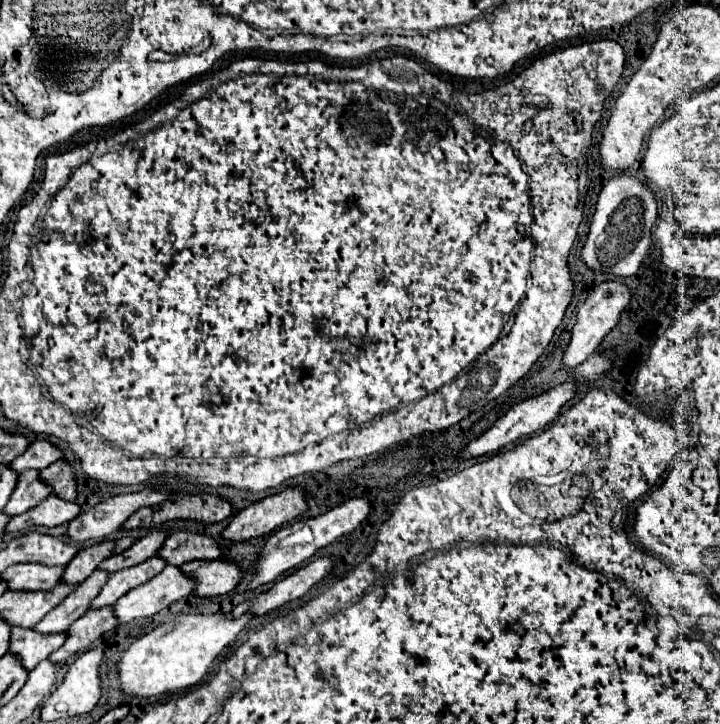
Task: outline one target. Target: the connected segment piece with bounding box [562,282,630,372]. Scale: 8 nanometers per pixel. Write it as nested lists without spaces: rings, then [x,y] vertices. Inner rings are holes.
[[[602,282],[600,286],[596,286],[590,292],[586,302],[578,308],[578,320],[572,328],[570,344],[566,346],[564,356],[562,356],[562,370],[572,372],[578,364],[582,364],[588,356],[592,356],[598,350],[604,336],[618,324],[620,312],[628,306],[628,302],[630,302],[630,290],[624,284],[618,284],[618,282]]]

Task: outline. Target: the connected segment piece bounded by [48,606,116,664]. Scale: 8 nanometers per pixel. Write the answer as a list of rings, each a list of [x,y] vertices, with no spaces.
[[[102,608],[102,610],[88,610],[80,620],[76,620],[68,630],[66,630],[66,642],[48,656],[52,664],[60,664],[72,654],[84,652],[92,642],[102,638],[106,632],[116,628],[116,618],[112,614],[112,608]]]

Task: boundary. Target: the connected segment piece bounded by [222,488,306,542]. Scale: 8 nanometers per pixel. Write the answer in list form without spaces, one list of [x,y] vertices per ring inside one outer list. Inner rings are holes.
[[[286,488],[284,492],[268,496],[238,512],[234,520],[222,530],[222,538],[244,542],[266,536],[302,512],[306,512],[304,492],[300,488]]]

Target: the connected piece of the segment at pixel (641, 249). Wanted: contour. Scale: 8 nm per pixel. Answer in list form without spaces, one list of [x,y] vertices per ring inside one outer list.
[[[630,174],[612,176],[598,194],[596,212],[590,224],[588,240],[582,248],[582,262],[594,272],[606,272],[612,276],[634,276],[650,248],[652,226],[658,218],[658,204],[652,190]]]

